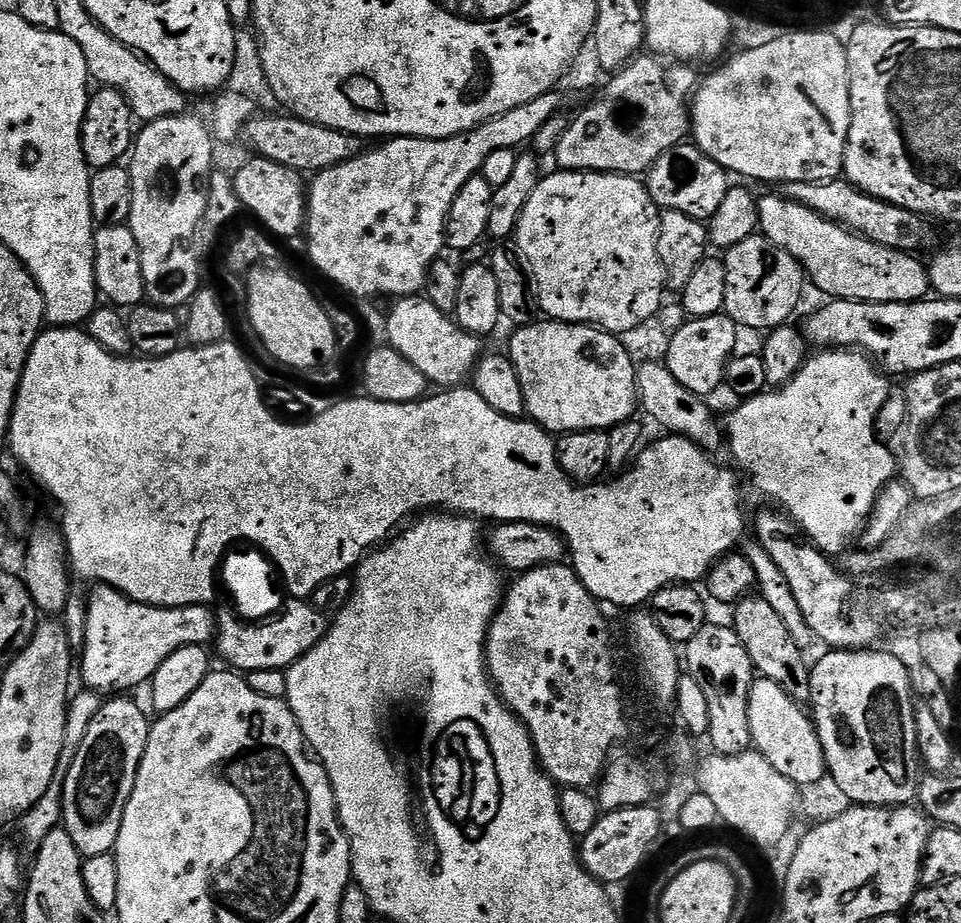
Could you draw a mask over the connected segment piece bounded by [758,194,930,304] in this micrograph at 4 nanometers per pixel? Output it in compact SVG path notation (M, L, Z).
M761 195L758 200L758 218L760 219L759 231L774 246L782 246L786 254L790 254L804 269L807 279L820 292L825 292L825 297L833 300L862 300L866 304L914 304L925 299L930 292L930 281L925 261L920 261L911 252L890 250L886 246L878 246L866 238L848 231L833 220L822 218L814 210L802 206L798 202L786 199L785 196Z

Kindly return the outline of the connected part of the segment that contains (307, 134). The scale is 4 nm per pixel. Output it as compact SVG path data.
M257 114L248 121L242 133L242 140L256 151L253 153L257 157L278 162L301 174L315 174L330 170L365 151L365 141L359 136L351 136L348 132L334 130L330 126L322 126L309 120L300 120L291 114L283 115Z

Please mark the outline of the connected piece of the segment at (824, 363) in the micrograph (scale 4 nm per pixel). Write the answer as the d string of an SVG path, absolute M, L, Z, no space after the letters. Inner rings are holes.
M833 348L831 350L817 351L817 356L809 355L804 364L798 370L798 374L787 384L777 387L775 390L765 390L759 396L747 397L732 412L728 424L726 420L726 444L732 447L732 456L748 471L752 484L764 496L769 496L787 515L801 533L804 532L809 541L821 552L829 557L839 557L841 553L849 550L852 536L865 531L871 517L876 499L879 498L883 488L891 484L898 476L898 456L895 451L891 452L884 444L876 444L876 415L880 407L888 400L889 377L883 371L878 370L871 356L859 351L846 348Z

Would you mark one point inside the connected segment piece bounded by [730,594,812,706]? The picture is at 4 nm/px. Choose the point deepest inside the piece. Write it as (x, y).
(774, 655)

